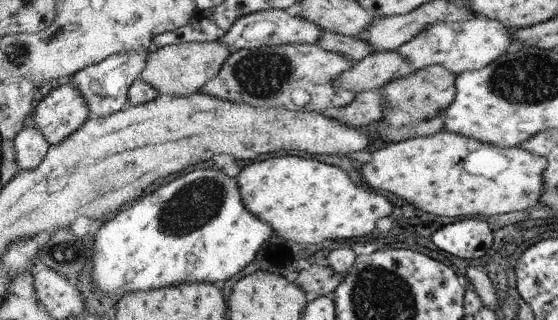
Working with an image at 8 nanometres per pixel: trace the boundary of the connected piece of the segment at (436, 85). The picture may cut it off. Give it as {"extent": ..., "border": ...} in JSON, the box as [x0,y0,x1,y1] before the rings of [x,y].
{"extent":[378,65,456,143],"border":[[[431,65],[388,82],[379,92],[386,98],[384,120],[378,122],[378,134],[384,142],[398,143],[416,136],[431,136],[444,128],[444,114],[456,98],[456,74],[444,66]]]}

